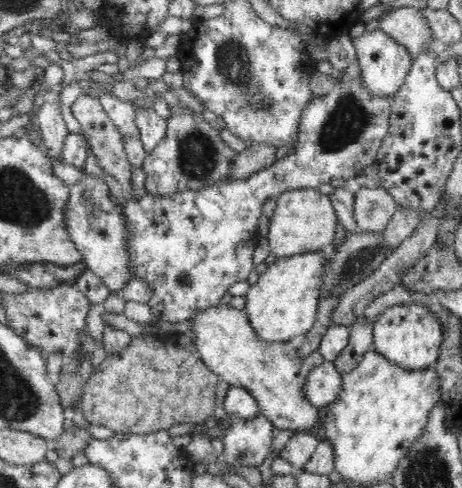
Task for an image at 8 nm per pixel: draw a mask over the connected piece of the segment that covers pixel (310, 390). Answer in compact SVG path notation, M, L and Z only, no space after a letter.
M325 360L308 372L308 378L304 382L306 399L316 407L334 402L342 392L342 378L336 365Z

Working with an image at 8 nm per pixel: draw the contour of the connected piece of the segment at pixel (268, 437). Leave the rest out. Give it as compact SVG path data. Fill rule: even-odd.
M262 412L252 420L232 419L222 438L222 458L231 465L259 467L271 453L273 428Z

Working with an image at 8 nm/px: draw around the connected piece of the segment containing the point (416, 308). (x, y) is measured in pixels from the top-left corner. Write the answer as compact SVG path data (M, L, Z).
M423 303L398 304L380 312L373 323L374 351L406 370L425 369L437 362L441 353L442 324Z

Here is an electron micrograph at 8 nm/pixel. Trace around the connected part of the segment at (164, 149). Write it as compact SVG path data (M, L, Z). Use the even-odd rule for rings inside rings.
M174 107L167 118L166 138L143 162L146 194L171 195L223 183L230 176L230 166L237 157L238 154L222 140L220 131L214 129L202 114L186 113Z

